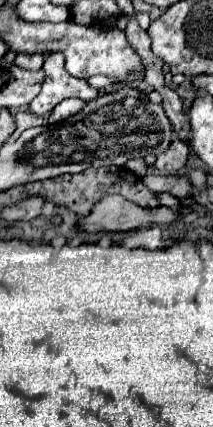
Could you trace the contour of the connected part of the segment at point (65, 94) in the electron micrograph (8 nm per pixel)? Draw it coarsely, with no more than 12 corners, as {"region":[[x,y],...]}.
{"region":[[61,54],[45,56],[41,92],[33,114],[51,112],[65,98],[99,94],[85,80],[65,72]]}

